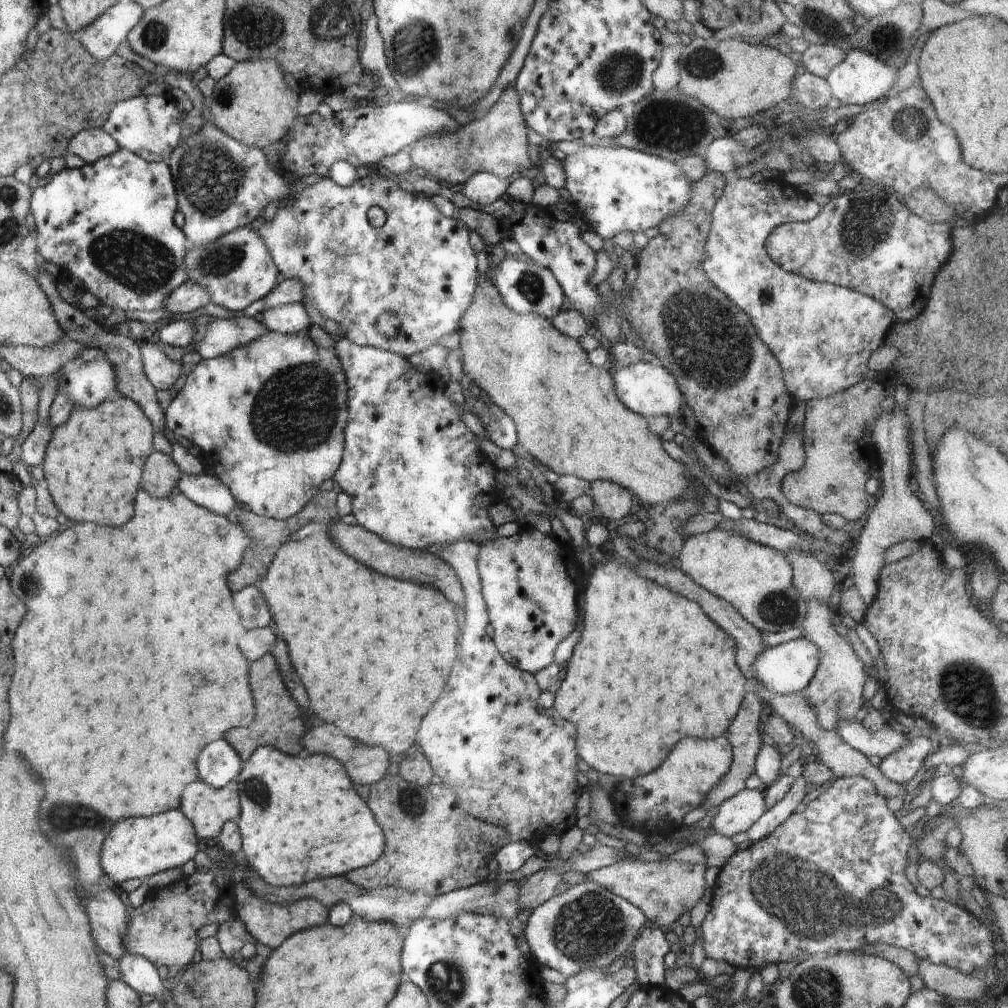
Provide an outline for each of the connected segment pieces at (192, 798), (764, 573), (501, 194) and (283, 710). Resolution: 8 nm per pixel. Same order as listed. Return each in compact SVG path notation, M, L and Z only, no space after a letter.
M202 780L192 781L188 786L180 809L194 825L198 838L217 840L225 822L241 816L237 781L230 781L219 789Z
M714 527L711 531L700 533L697 535L691 535L685 540L683 544L681 553L678 556L680 565L678 565L696 584L699 584L701 587L704 587L708 592L715 594L718 598L724 599L726 602L729 602L738 612L746 619L748 622L751 622L758 630L761 630L762 633L777 633L780 631L787 631L788 629L794 627L802 626L805 616L806 616L806 602L804 602L800 595L798 594L797 588L793 583L793 568L792 565L788 562L788 559L785 557L784 553L781 553L779 550L773 549L769 546L764 546L759 542L754 542L749 538L746 538L744 535L737 533L736 531L729 531L724 529L719 529Z
M482 171L474 173L459 189L476 204L488 206L496 200L512 202L507 193L509 183L505 179Z
M266 654L260 660L250 664L250 686L252 686L252 694L256 700L255 720L246 728L234 728L234 730L230 730L230 734L226 734L226 738L230 738L230 742L234 742L234 748L238 750L238 754L248 760L250 755L261 746L273 746L289 755L303 754L304 720L302 720L302 712L300 712L298 704L292 700L292 696L288 694L282 678L278 674L276 660L272 654Z

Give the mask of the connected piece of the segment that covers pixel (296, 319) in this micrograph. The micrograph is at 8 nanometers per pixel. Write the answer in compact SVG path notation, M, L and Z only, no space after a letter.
M302 302L268 307L260 312L258 319L268 331L282 334L303 333L312 325Z

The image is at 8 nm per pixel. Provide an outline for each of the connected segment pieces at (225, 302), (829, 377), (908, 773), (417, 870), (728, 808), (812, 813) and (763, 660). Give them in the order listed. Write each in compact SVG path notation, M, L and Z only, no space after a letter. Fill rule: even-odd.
M248 226L238 227L208 244L192 247L185 254L185 269L189 272L190 281L209 291L214 304L232 310L232 312L238 312L238 310L248 308L252 302L265 298L278 284L279 270L274 264L264 239L257 232Z
M767 175L761 182L740 178L726 183L722 196L713 208L713 221L702 264L716 288L750 316L762 342L768 346L782 367L787 391L795 400L808 402L840 394L864 380L869 374L867 364L871 354L883 344L889 327L897 319L889 308L871 296L826 282L806 280L798 274L782 270L770 260L765 247L767 236L784 223L809 221L821 209L812 197L794 187L777 175Z
M916 731L904 748L882 759L879 769L892 782L905 785L923 768L924 758L931 754L933 741L935 738L926 736L923 731Z
M384 775L378 782L371 784L370 798L368 806L376 816L376 822L382 826L384 836L386 836L386 848L382 856L366 868L352 870L344 878L350 882L366 888L382 889L382 886L396 886L410 891L422 891L426 894L441 895L455 891L456 889L466 888L478 883L487 881L489 874L488 862L495 858L495 854L511 840L510 834L501 826L494 826L471 814L468 814L460 805L455 792L446 784L428 786L418 786L409 783L399 775Z
M744 788L718 807L711 831L732 838L747 831L767 809L764 792Z
M838 777L834 783L821 796L810 801L804 812L794 812L775 830L754 841L750 847L745 850L736 851L720 868L720 872L713 887L713 900L711 908L706 919L701 924L703 946L706 952L706 958L714 960L724 960L736 969L756 969L762 970L771 962L790 961L801 954L808 956L824 954L856 952L862 945L887 944L901 949L913 952L918 959L929 960L937 965L946 965L967 975L983 975L987 966L994 966L995 959L998 956L994 949L995 936L993 929L989 927L982 919L975 917L966 909L953 905L944 899L933 899L929 896L922 896L914 891L914 886L906 878L906 866L910 863L908 858L908 849L915 841L912 840L910 832L902 828L899 818L886 805L886 799L880 796L874 788L873 782L862 777ZM814 918L814 930L792 930L792 926L798 922L810 922ZM858 918L858 944L844 944L846 950L842 948L844 940L856 940L856 924L854 920Z
M802 637L775 647L768 647L754 663L759 683L767 686L773 693L790 694L802 691L809 685L820 662L818 647L810 640Z

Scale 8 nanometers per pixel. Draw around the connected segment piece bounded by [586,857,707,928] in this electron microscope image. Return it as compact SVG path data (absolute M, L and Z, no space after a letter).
M634 857L616 861L607 867L586 874L586 880L599 884L630 904L637 906L647 918L649 925L670 926L683 912L690 912L707 888L704 872L707 866L686 861L643 862Z

